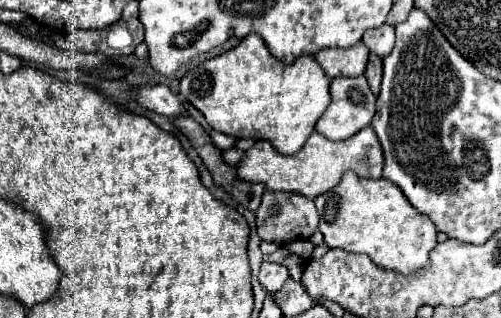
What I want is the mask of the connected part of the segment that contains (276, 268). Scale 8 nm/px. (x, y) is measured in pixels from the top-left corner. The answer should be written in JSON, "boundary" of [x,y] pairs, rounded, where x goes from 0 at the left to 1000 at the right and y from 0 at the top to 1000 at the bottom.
{"boundary":[[[525,824],[513,881],[521,887],[521,899],[533,918],[553,918],[561,912],[561,899],[569,893],[569,881],[577,874],[573,843],[565,830],[541,830],[541,824]]]}

